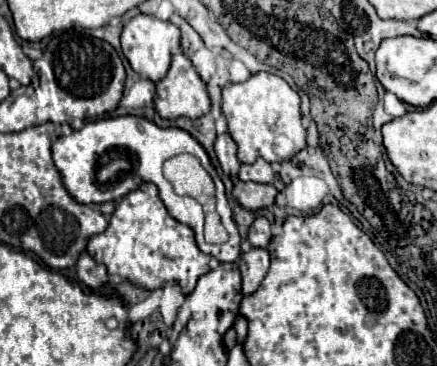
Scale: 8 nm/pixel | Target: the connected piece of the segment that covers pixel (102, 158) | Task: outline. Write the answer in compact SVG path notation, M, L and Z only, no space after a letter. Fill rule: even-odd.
M112 117L112 119L98 119L86 123L80 131L74 131L68 137L58 137L58 141L52 145L52 161L56 169L60 171L62 185L70 193L70 197L76 203L82 205L102 205L106 201L118 201L126 193L134 191L140 183L154 183L158 187L158 195L168 209L168 213L194 229L196 243L200 251L216 257L220 263L236 263L242 255L240 251L240 235L236 229L236 223L232 219L232 209L228 205L228 199L224 195L224 185L218 179L206 151L202 145L182 129L160 129L152 121L144 117ZM190 153L200 159L202 167L214 177L216 183L216 213L220 215L222 225L226 227L230 239L222 245L210 245L204 241L204 209L202 205L192 197L180 197L174 193L172 185L162 177L162 165L168 157Z

